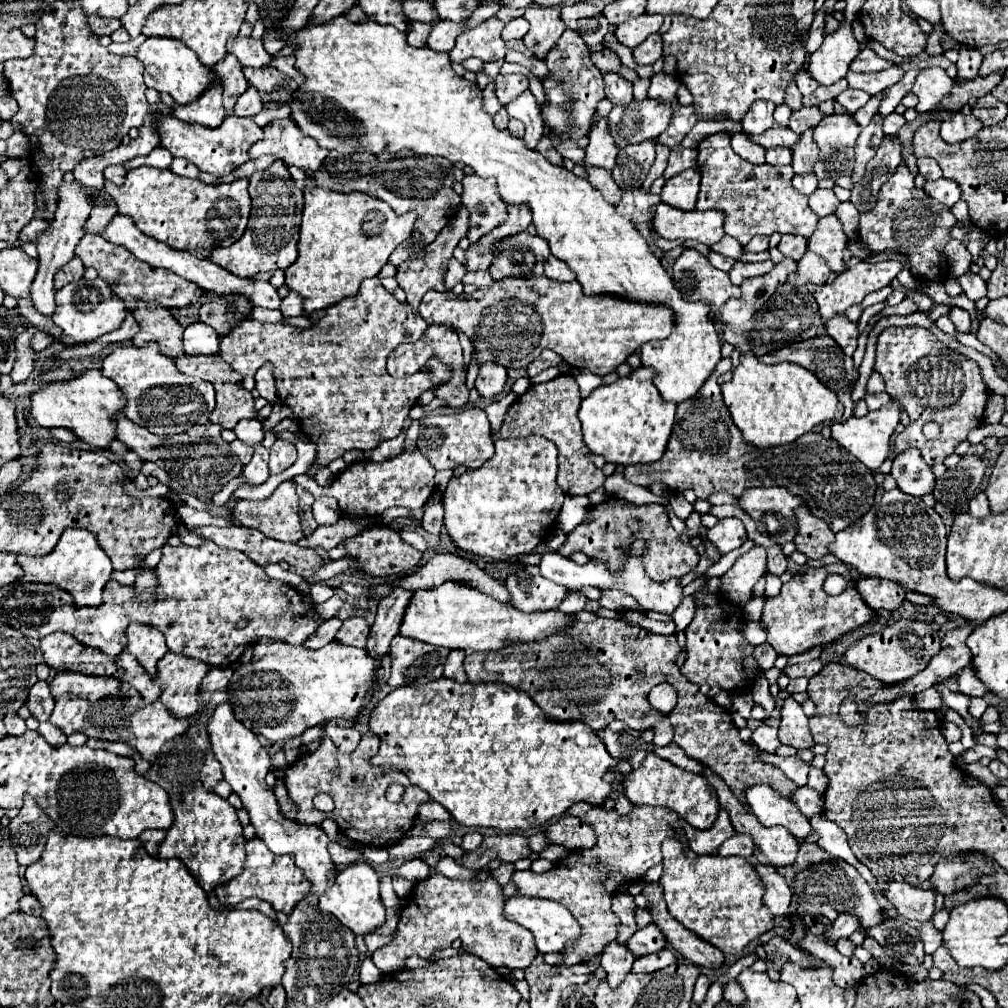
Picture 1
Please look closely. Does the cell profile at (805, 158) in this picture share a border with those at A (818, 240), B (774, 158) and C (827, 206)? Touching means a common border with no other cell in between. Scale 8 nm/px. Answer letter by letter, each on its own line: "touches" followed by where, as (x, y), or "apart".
A: apart
B: touches (791, 156)
C: apart

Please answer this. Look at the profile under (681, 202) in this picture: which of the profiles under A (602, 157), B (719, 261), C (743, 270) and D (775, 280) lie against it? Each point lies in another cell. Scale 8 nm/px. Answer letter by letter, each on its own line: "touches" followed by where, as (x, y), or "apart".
A: apart
B: apart
C: apart
D: apart

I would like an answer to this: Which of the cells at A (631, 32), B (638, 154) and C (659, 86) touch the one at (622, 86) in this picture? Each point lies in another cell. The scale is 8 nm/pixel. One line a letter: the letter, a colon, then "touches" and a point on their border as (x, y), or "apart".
A: apart
B: apart
C: apart

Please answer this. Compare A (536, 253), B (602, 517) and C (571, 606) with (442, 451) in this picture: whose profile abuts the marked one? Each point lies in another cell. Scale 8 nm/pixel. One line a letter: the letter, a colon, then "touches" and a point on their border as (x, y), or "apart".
A: apart
B: apart
C: apart

